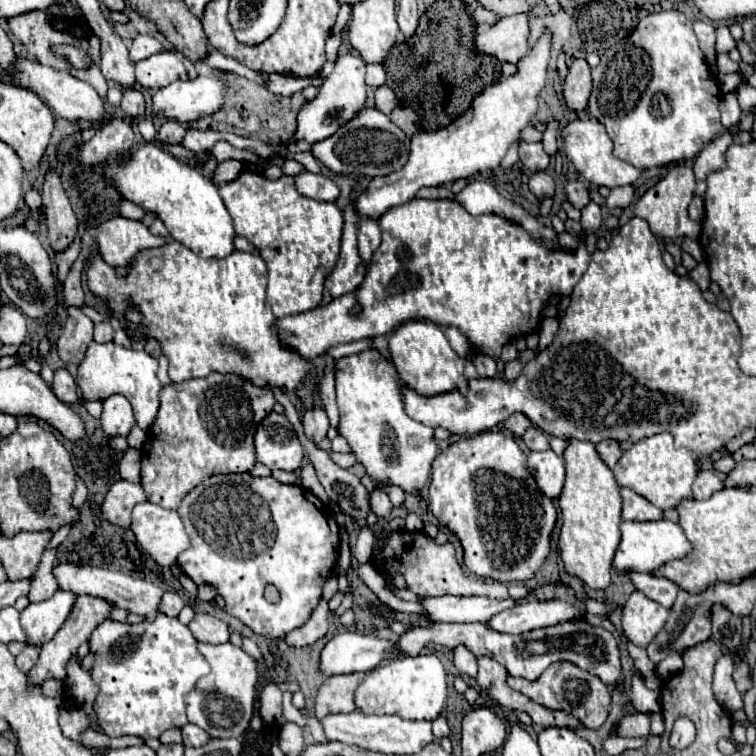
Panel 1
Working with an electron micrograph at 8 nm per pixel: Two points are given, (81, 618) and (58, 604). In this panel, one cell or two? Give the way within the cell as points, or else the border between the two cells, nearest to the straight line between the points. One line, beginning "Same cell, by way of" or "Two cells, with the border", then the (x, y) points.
Two cells, with the border (40, 645), (52, 640), (53, 636), (64, 625), (65, 620), (72, 613), (73, 604), (76, 602), (76, 595)

